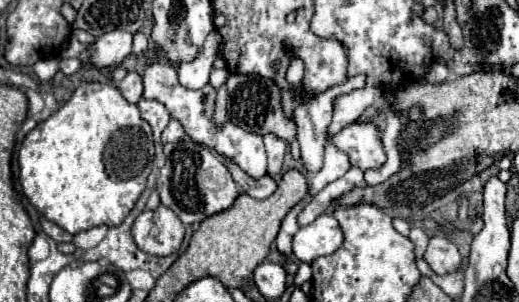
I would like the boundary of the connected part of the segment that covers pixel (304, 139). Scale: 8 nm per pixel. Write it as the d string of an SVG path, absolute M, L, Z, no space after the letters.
M355 75L339 87L327 89L325 93L315 95L315 97L301 99L301 105L293 113L293 121L297 125L301 161L307 171L311 171L311 173L321 171L325 133L333 119L333 99L337 99L337 95L345 95L345 93L361 89L361 87L365 87L365 75Z

